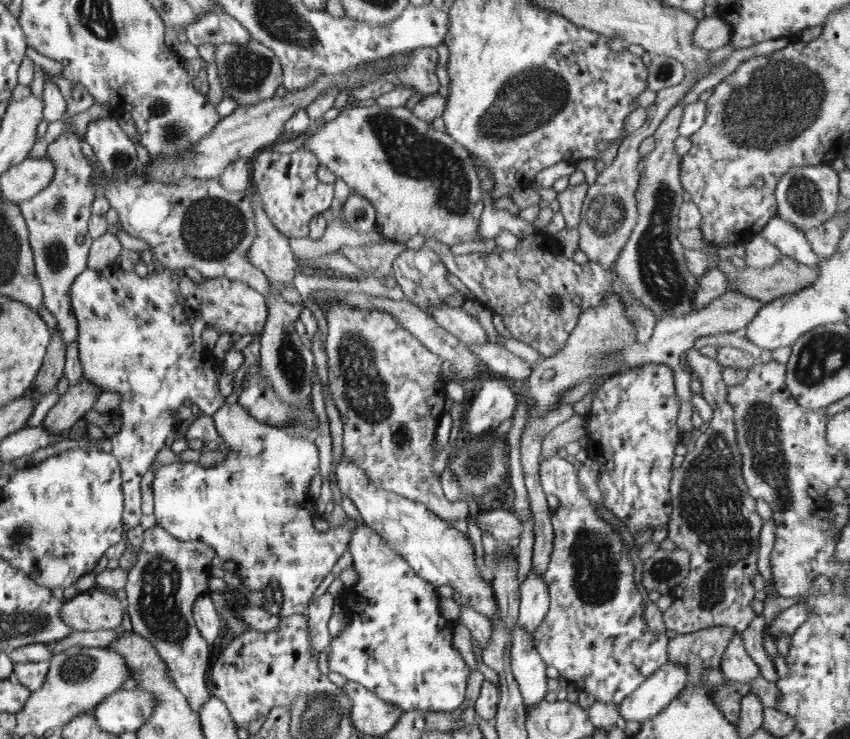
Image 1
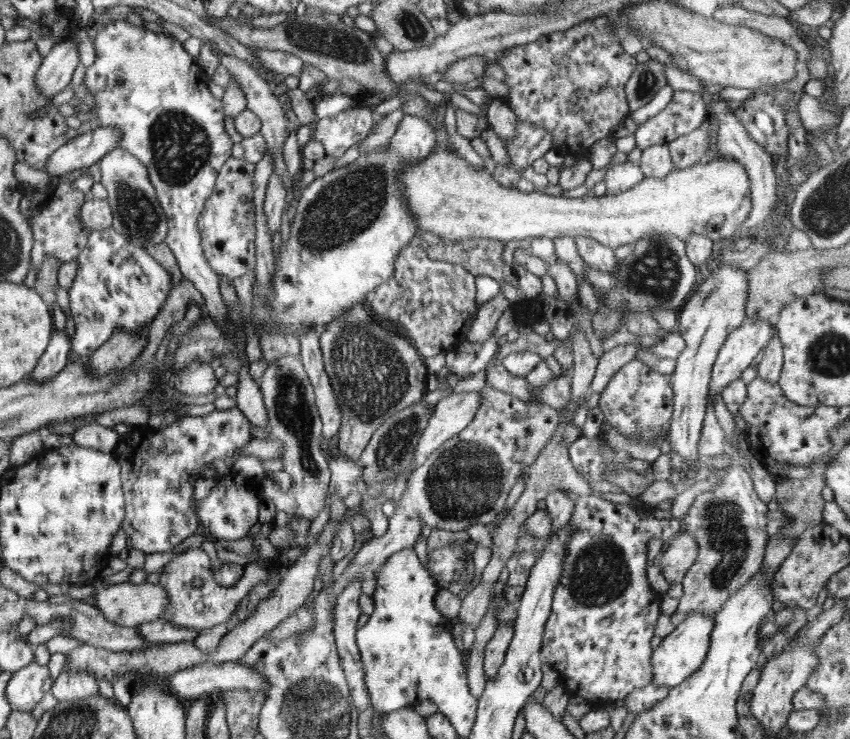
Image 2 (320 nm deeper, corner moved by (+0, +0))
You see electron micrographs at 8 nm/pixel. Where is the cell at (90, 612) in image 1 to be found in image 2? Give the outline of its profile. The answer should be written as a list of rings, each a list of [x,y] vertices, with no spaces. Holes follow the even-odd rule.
[[[131,582],[100,588],[94,598],[106,620],[132,628],[158,619],[169,601],[164,587]]]

